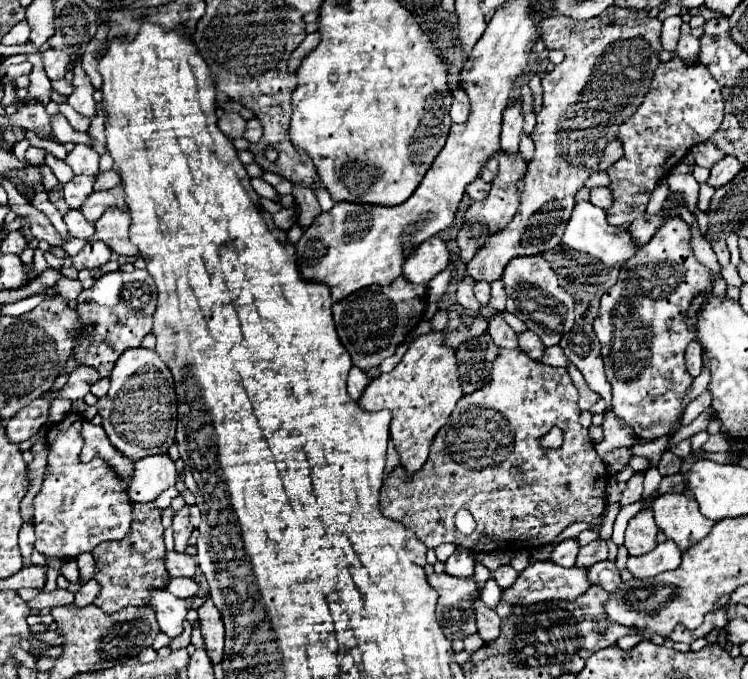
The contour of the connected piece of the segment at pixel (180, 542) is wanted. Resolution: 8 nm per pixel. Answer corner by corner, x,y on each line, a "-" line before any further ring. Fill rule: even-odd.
188,507
180,509
176,515
174,515
174,523
172,523
172,531
174,531
174,551
186,551
188,547
188,539
190,539
190,533
192,533
192,525
188,521

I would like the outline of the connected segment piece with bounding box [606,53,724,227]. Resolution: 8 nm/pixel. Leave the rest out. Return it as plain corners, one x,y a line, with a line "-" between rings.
676,53
668,63
660,63
646,99
618,131
624,157
608,169
612,179
610,189
614,193
614,205
606,211
610,223
630,227
630,223
646,211
648,193
656,187
658,179
688,153
688,147
706,141
720,127
722,115
722,93
706,67
698,63
686,65

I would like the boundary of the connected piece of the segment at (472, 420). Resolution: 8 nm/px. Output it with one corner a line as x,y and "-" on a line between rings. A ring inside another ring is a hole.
520,349
500,351
488,387
464,395
458,401
450,421
434,437
430,457
422,469
408,475
408,471
398,465
388,473
380,491
382,513
410,527
426,547
454,543
474,553
504,549
504,543
510,543
514,549
542,547
552,543
552,537
558,537
574,521
598,525
606,513
608,469
596,455
594,443
590,441
588,431
582,429
578,417
578,391
566,369
534,361
-
552,427
564,431
564,445
540,453
538,439
-
460,509
468,509
476,519
476,531
472,535
462,535
454,527
454,515

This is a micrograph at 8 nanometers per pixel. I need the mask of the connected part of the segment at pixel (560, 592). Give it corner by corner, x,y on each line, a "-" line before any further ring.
536,561
530,563
524,571
520,571
518,579
514,581
512,587
502,589
502,601
510,603
512,607
530,607
542,601
574,601
578,599
578,595
584,595
590,587
590,581
586,577
586,569
566,569
566,567
558,567
552,561

